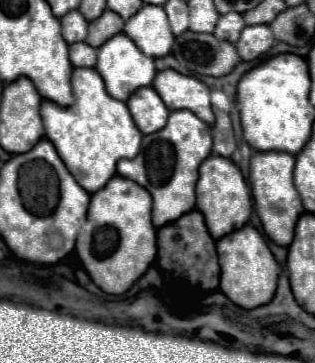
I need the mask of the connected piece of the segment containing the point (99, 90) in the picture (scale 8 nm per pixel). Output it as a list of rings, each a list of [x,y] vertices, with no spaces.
[[[71,64],[71,93],[73,105],[61,107],[53,101],[41,97],[40,115],[44,125],[44,135],[59,149],[59,157],[71,175],[89,193],[99,191],[113,175],[119,159],[133,159],[139,153],[143,133],[137,129],[127,105],[113,99],[103,85],[103,79],[95,69],[73,67]]]

